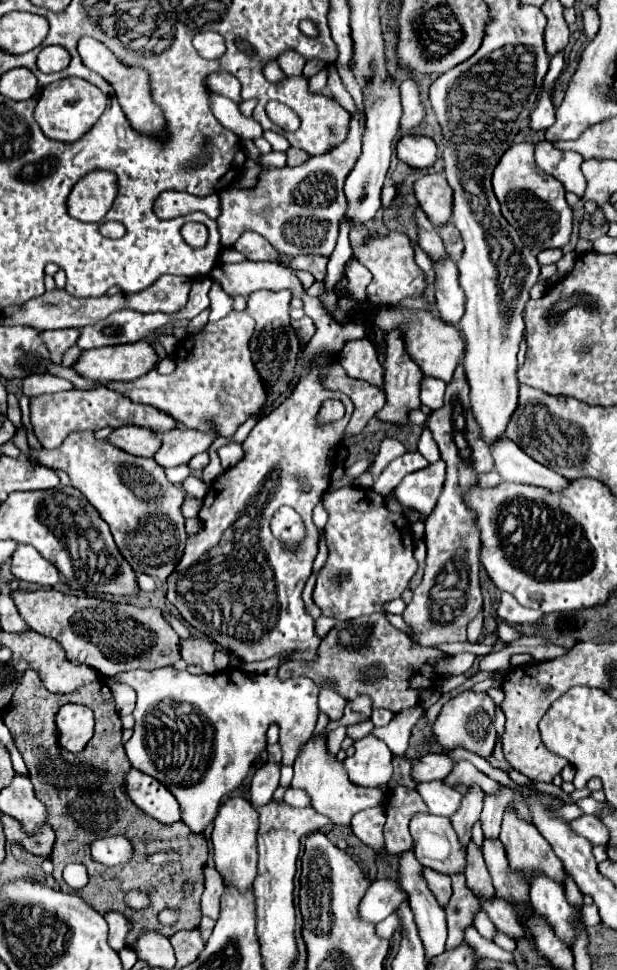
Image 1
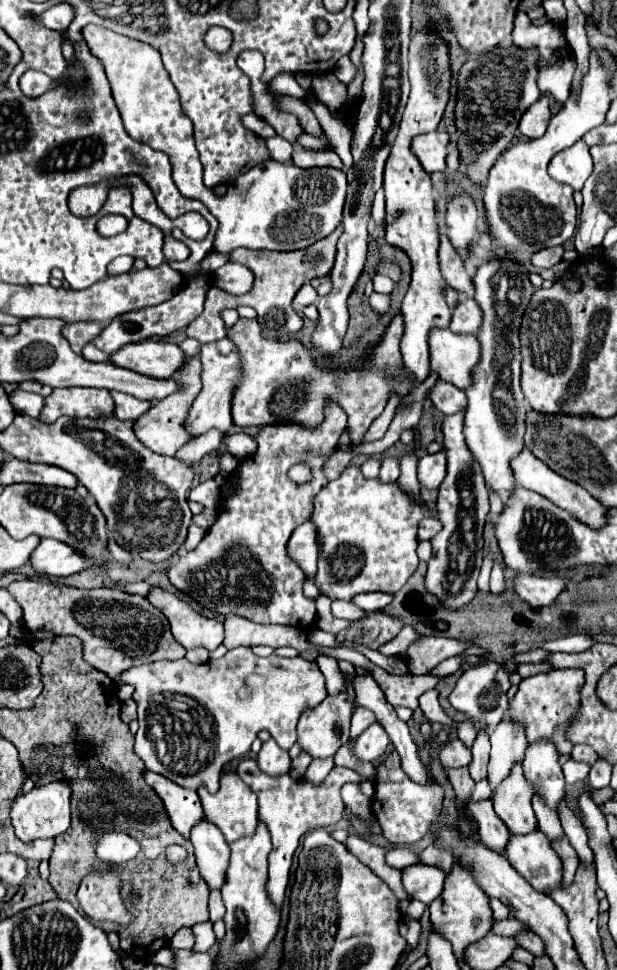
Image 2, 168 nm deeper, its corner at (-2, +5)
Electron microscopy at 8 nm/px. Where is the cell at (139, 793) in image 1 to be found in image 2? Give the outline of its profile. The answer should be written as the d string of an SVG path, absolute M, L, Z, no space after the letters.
M151 771L145 773L145 781L163 799L167 815L169 815L173 827L185 839L189 839L191 829L203 819L203 807L201 807L201 799L199 799L197 791L185 789L185 787L177 787L177 783L165 779L163 775L151 773Z

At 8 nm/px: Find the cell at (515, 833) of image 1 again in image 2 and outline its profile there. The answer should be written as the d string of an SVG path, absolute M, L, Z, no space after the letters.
M515 763L511 773L501 781L493 791L495 813L503 819L509 831L513 833L531 833L537 829L537 819L531 809L533 787L521 771L521 763Z

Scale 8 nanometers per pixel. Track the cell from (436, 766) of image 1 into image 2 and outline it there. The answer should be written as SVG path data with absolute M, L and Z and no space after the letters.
M451 739L441 749L441 763L443 763L445 769L449 769L449 767L465 767L465 765L471 763L471 749L463 741Z

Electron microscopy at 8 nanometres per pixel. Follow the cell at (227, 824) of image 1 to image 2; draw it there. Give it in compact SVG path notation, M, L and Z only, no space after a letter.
M221 773L221 783L219 783L217 793L209 793L209 791L205 791L205 787L201 787L201 791L197 791L197 793L199 793L203 809L205 809L205 819L209 819L213 825L217 825L221 829L227 843L253 835L255 825L257 825L257 797L241 781L241 777L237 773Z

